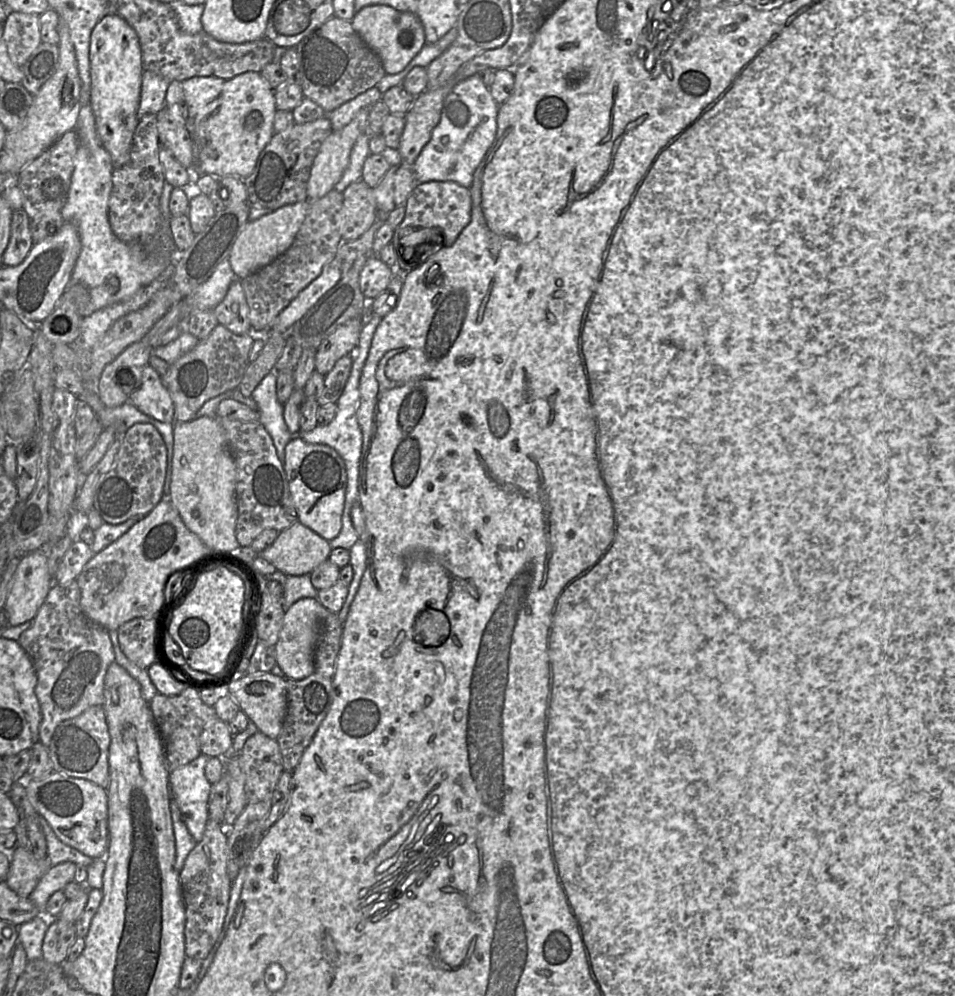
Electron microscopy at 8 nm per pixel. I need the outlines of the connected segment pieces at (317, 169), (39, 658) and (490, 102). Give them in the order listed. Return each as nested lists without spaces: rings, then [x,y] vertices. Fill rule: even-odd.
[[[369,108],[360,109],[349,124],[332,131],[322,142],[310,171],[307,201],[317,200],[335,189],[349,164],[358,136],[368,125]]]
[[[76,580],[52,585],[31,626],[18,643],[31,658],[36,675],[35,693],[41,710],[39,741],[49,746],[56,727],[87,708],[103,706],[104,679],[115,653],[108,630],[92,622],[80,606],[81,591]]]
[[[477,75],[454,85],[443,102],[440,120],[430,140],[412,165],[417,182],[452,181],[470,188],[476,168],[493,144],[498,108],[489,88]]]

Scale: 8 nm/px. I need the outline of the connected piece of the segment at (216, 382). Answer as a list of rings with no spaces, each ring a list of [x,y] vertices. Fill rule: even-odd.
[[[218,323],[207,338],[200,340],[192,350],[169,364],[161,380],[173,401],[175,421],[195,419],[204,403],[239,387],[250,363],[249,352],[254,340],[255,334],[252,331],[237,335]]]

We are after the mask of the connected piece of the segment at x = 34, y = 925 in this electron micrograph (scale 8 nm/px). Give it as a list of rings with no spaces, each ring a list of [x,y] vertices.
[[[41,911],[30,921],[18,926],[17,942],[25,949],[28,960],[35,960],[42,957],[43,938],[51,924],[51,920],[46,915],[49,914],[46,911]]]

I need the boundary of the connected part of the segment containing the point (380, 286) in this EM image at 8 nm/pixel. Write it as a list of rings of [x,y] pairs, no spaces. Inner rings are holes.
[[[372,255],[361,270],[360,289],[367,298],[373,300],[389,285],[396,269],[386,265],[378,255]]]

